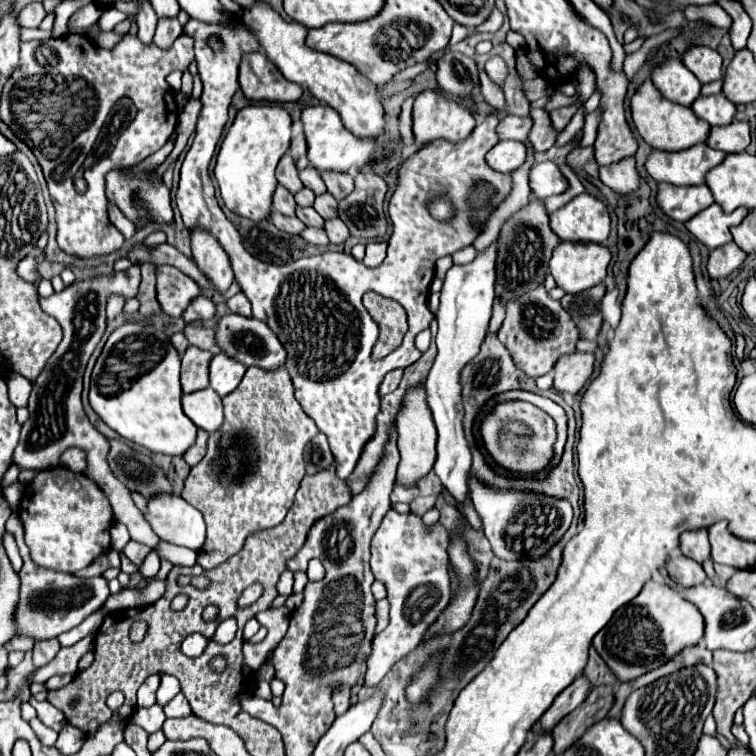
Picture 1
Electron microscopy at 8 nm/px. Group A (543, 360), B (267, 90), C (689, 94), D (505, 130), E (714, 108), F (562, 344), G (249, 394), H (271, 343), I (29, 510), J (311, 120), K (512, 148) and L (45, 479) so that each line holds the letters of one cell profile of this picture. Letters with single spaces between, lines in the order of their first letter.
A F
B
C
D
E
G
H
I L
J
K

